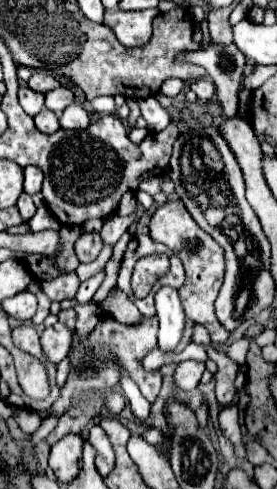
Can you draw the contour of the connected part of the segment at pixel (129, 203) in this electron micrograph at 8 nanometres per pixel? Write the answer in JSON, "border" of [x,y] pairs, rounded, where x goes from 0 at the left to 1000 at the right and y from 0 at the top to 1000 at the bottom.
{"border":[[[462,393],[462,397],[448,397],[448,405],[440,405],[440,413],[433,413],[433,421],[426,421],[426,434],[419,434],[419,438],[433,438],[433,442],[477,438],[477,434],[491,429],[491,421],[498,421],[491,397],[484,397],[484,393]]]}

